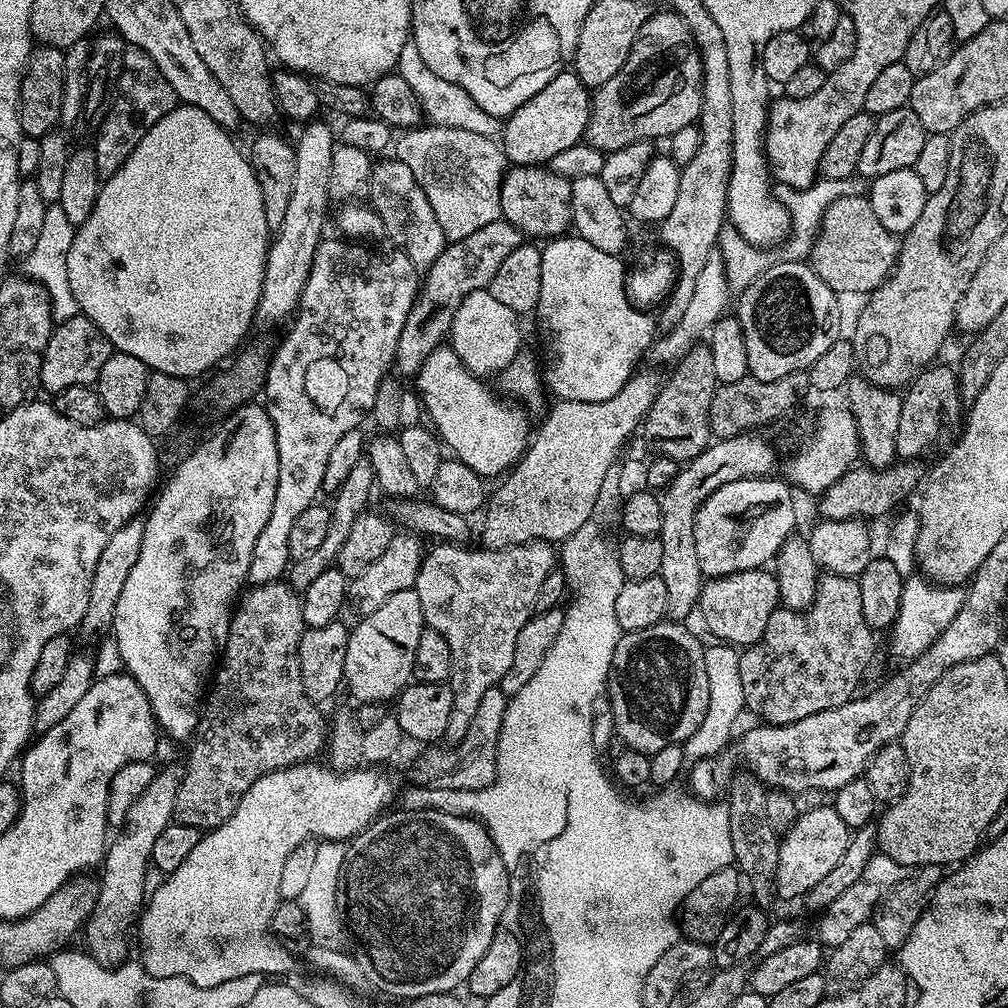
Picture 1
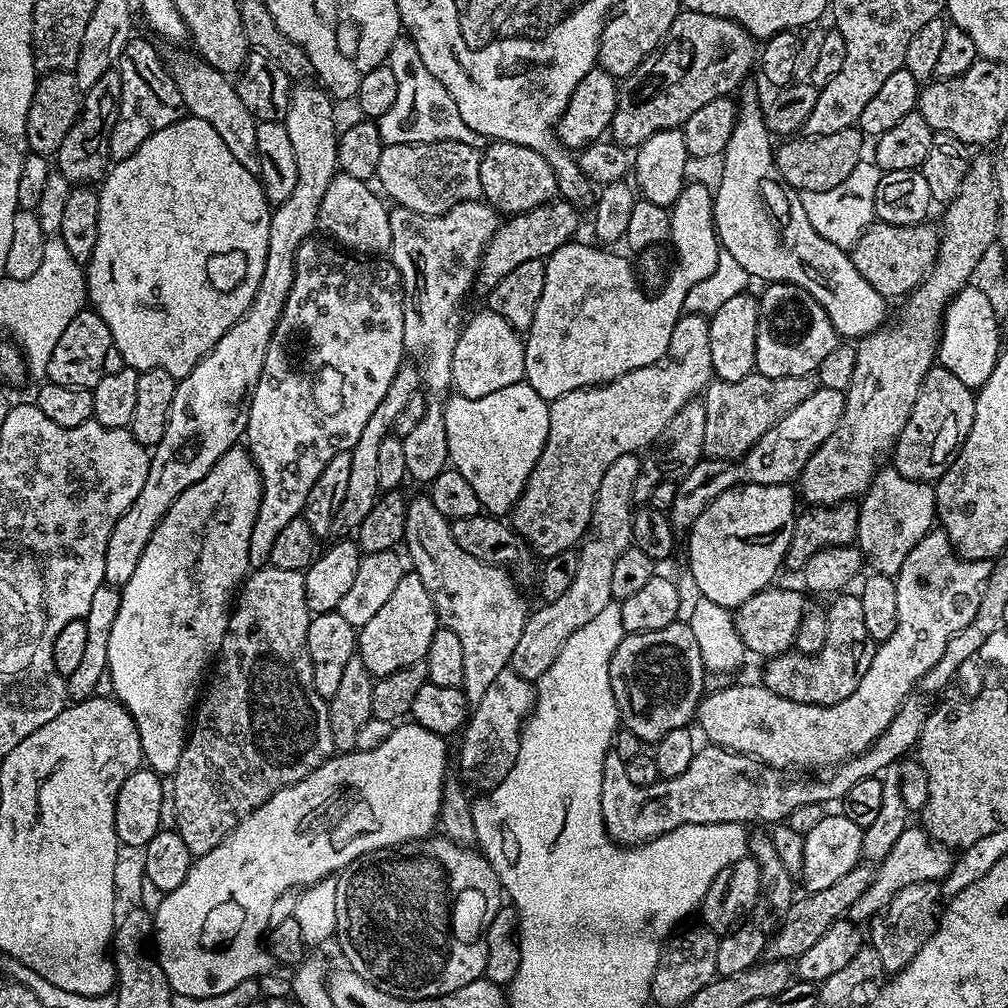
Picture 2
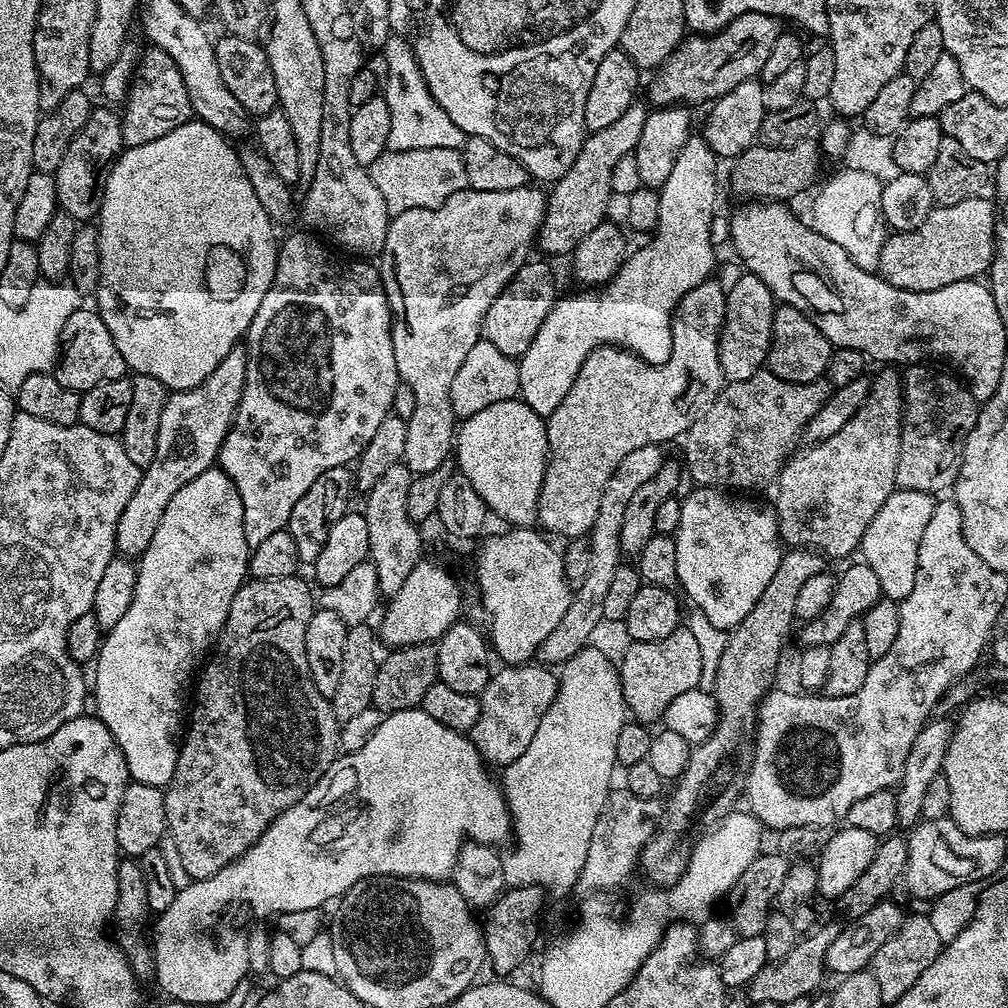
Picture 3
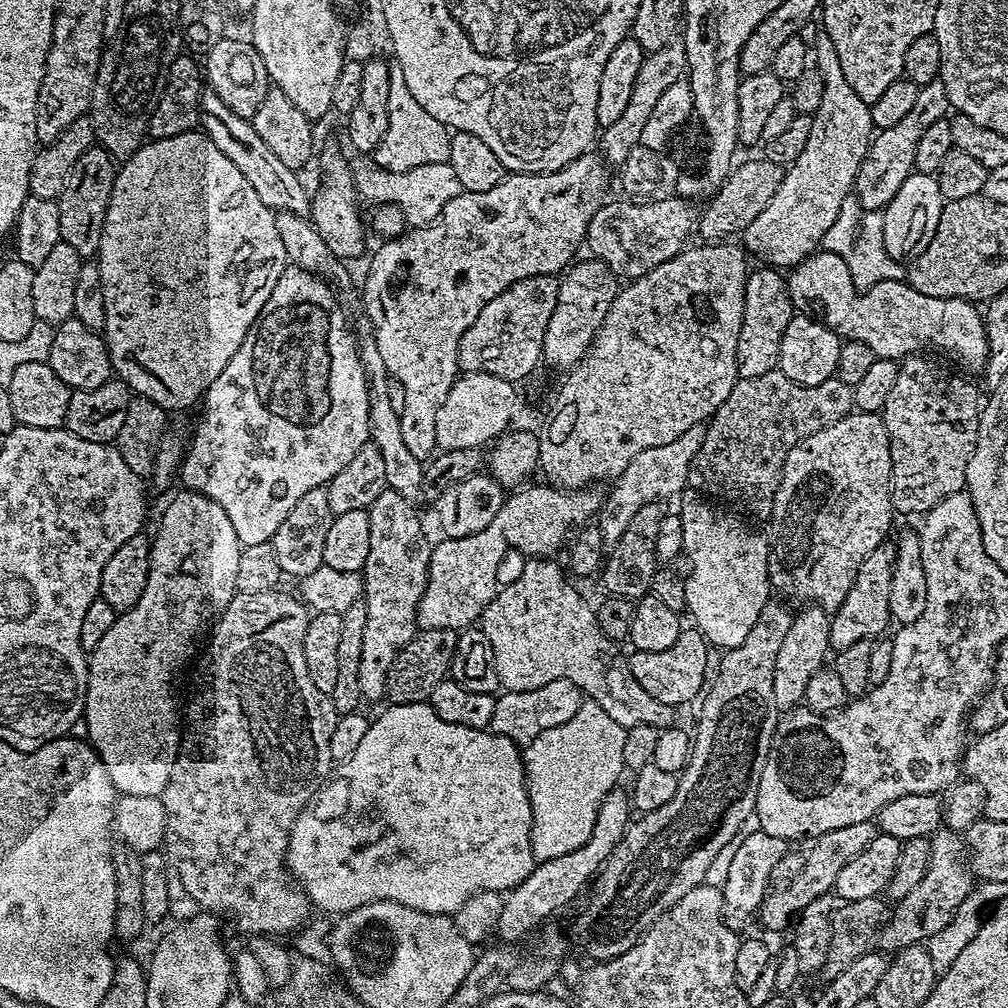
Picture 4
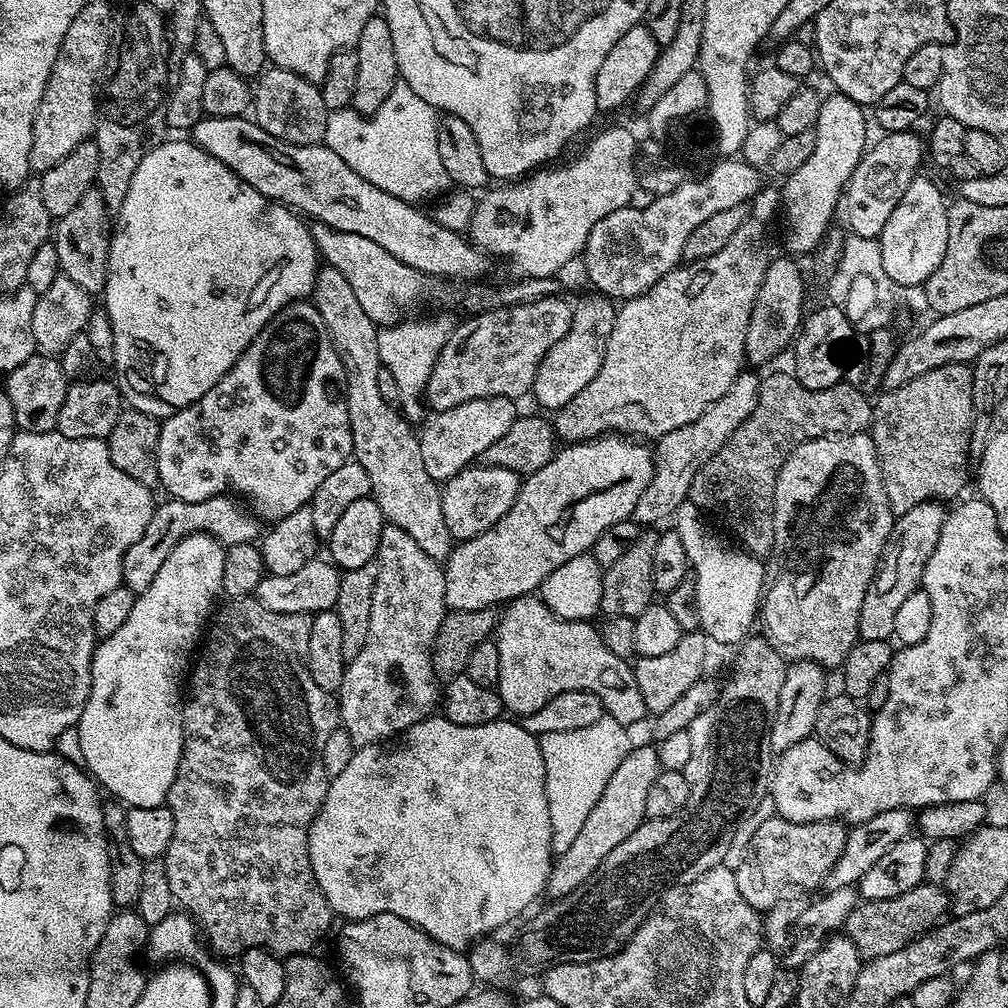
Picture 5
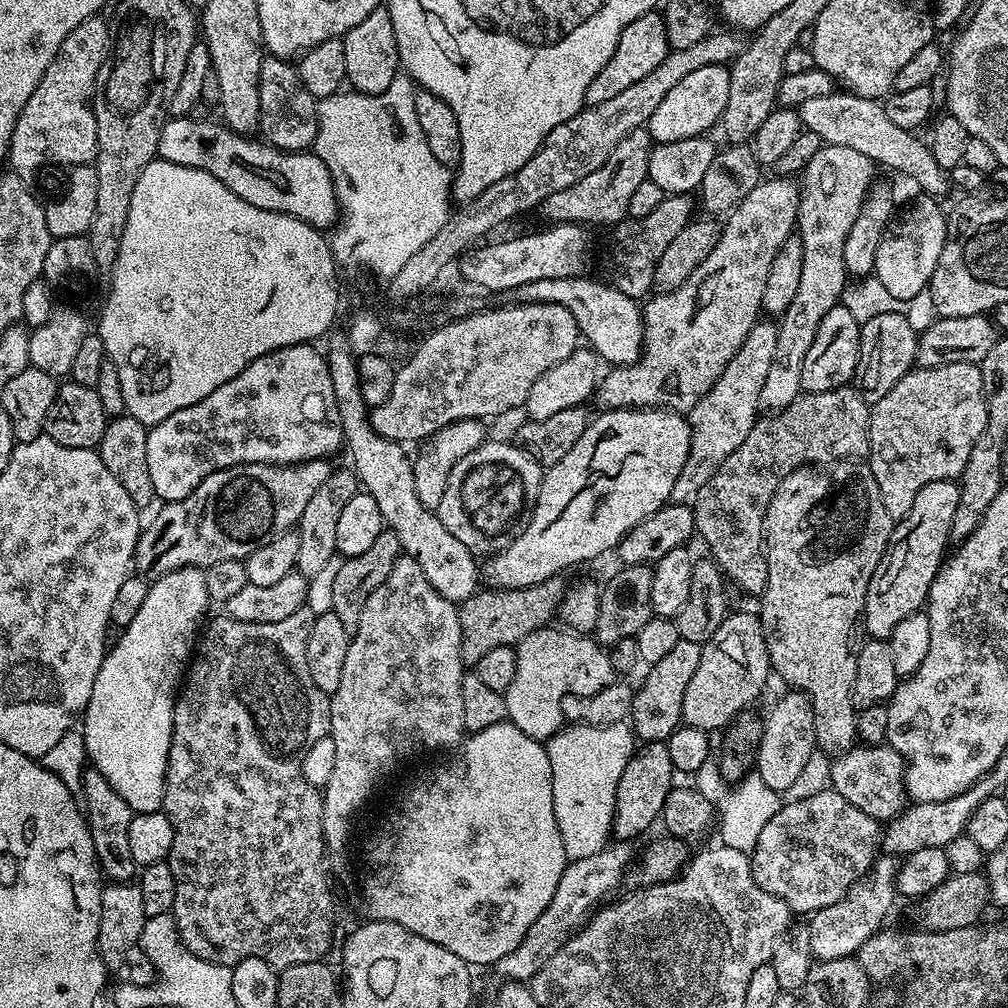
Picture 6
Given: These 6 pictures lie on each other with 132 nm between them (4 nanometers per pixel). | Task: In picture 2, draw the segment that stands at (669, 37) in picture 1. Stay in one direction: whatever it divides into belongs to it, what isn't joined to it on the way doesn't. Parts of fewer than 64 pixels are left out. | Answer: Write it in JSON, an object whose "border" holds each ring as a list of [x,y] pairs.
{"border":[[[682,10],[678,18],[674,18],[674,26],[666,30],[662,42],[640,63],[638,70],[619,81],[618,106],[614,110],[610,129],[612,143],[635,150],[656,132],[671,128],[683,129],[686,118],[706,106],[706,102],[714,102],[714,98],[723,96],[731,97],[745,83],[743,80],[747,78],[748,71],[751,68],[753,71],[758,48],[752,45],[752,35],[749,29],[721,16]]]}

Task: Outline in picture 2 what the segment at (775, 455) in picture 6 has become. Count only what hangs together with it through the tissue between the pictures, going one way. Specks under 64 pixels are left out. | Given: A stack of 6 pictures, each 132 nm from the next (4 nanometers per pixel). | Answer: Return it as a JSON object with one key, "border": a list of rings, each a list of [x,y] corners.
{"border":[[[760,372],[741,378],[739,382],[726,382],[713,379],[702,393],[702,403],[706,410],[706,434],[704,435],[704,456],[713,460],[739,461],[744,453],[750,451],[754,442],[770,430],[794,406],[806,402],[810,394],[820,387],[820,379],[811,372],[787,376],[786,378],[770,378]]]}

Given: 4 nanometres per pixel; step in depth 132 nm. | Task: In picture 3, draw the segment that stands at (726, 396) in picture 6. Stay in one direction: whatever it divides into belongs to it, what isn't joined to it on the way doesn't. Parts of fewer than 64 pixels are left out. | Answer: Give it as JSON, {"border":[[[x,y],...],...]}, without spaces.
{"border":[[[651,444],[626,454],[626,458],[618,462],[618,470],[614,470],[610,482],[606,482],[597,517],[594,518],[591,531],[587,534],[590,542],[590,574],[586,574],[586,582],[582,582],[580,589],[573,595],[572,605],[568,607],[566,614],[562,614],[562,622],[558,622],[558,626],[554,626],[550,634],[546,634],[546,642],[542,642],[538,653],[539,663],[545,666],[563,666],[570,658],[574,658],[574,654],[589,647],[591,640],[588,639],[595,634],[596,627],[604,620],[602,605],[606,602],[606,593],[610,591],[614,570],[622,563],[620,531],[622,518],[626,515],[626,506],[634,495],[634,490],[638,490],[643,484],[650,482],[654,474],[658,474],[666,459],[664,451],[661,445]]]}

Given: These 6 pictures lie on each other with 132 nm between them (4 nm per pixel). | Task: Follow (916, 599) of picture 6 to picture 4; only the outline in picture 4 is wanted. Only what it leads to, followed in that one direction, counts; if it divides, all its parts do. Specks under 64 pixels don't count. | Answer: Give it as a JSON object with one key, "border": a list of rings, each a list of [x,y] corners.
{"border":[[[885,542],[874,550],[874,554],[866,554],[866,562],[858,570],[858,578],[854,578],[854,586],[850,586],[850,594],[831,613],[830,645],[836,652],[846,650],[846,646],[854,646],[854,642],[863,640],[875,641],[883,637],[884,632],[893,619],[890,612],[890,584],[896,569],[897,549]]]}

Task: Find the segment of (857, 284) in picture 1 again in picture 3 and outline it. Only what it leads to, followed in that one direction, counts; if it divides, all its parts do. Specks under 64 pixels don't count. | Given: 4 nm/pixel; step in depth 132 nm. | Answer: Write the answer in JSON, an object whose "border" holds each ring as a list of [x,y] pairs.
{"border":[[[983,195],[971,196],[954,206],[933,206],[930,214],[918,226],[909,232],[893,231],[885,239],[880,255],[878,275],[890,286],[898,286],[898,290],[914,290],[915,292],[933,292],[942,290],[942,286],[950,286],[950,282],[962,282],[983,277],[992,266],[992,256],[996,252],[996,217],[998,208],[991,199],[984,200]]]}

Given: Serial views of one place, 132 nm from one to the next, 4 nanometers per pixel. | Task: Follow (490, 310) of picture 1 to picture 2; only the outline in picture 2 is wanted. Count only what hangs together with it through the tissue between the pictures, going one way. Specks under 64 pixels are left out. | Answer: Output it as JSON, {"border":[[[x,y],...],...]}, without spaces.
{"border":[[[483,311],[463,321],[452,355],[452,388],[466,398],[486,398],[486,394],[494,394],[494,390],[506,390],[506,386],[514,386],[524,380],[524,340],[521,333],[513,330],[510,322],[500,314]]]}

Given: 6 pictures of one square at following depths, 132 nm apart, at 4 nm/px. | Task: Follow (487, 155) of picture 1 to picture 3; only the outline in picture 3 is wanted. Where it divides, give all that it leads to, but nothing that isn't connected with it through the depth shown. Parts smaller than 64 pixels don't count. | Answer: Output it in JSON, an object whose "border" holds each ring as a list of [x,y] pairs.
{"border":[[[454,148],[389,150],[373,164],[367,165],[367,169],[374,186],[378,186],[378,194],[382,194],[382,202],[386,202],[386,210],[392,216],[406,210],[437,208],[446,202],[446,198],[450,198],[450,194],[458,194],[468,187],[463,155]]]}

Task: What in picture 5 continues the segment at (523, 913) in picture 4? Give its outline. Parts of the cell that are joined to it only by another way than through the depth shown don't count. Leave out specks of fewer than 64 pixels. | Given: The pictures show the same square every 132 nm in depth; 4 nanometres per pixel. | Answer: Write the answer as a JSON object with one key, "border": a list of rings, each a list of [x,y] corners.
{"border":[[[637,743],[622,758],[622,763],[614,774],[610,774],[610,782],[606,782],[606,790],[602,790],[602,798],[594,802],[594,810],[590,810],[590,815],[586,818],[578,838],[570,846],[570,850],[559,853],[553,859],[552,869],[548,875],[548,881],[544,887],[544,892],[552,900],[560,900],[564,896],[574,894],[582,882],[586,882],[606,862],[606,854],[610,850],[615,850],[620,843],[626,842],[638,826],[642,826],[646,819],[646,797],[650,795],[650,786],[654,786],[654,778],[662,771],[660,759],[656,753],[656,748],[651,744]]]}

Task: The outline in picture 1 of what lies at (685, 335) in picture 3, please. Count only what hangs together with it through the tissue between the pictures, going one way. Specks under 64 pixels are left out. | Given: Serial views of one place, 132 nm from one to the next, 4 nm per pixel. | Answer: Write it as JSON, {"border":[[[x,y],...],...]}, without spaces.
{"border":[[[644,371],[633,374],[622,390],[618,390],[614,398],[606,398],[606,402],[556,400],[553,403],[552,413],[544,420],[544,429],[537,436],[535,433],[519,464],[497,483],[501,484],[497,486],[496,493],[487,497],[482,514],[482,544],[485,549],[504,549],[536,541],[560,544],[593,517],[592,512],[600,504],[600,491],[602,482],[606,482],[606,474],[617,463],[616,459],[624,443],[631,438],[632,431],[643,425],[654,398],[660,393],[661,377]]]}

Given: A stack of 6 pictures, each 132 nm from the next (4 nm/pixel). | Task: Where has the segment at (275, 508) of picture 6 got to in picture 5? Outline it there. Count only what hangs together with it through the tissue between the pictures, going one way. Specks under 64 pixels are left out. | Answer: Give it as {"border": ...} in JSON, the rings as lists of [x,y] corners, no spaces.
{"border":[[[235,495],[215,496],[193,504],[171,498],[165,501],[161,508],[159,505],[153,511],[150,526],[146,526],[142,538],[138,538],[138,542],[134,542],[134,546],[130,546],[130,550],[126,550],[124,555],[122,584],[131,592],[139,594],[148,589],[150,582],[154,582],[154,574],[158,574],[158,566],[166,562],[170,550],[174,550],[174,546],[178,546],[178,542],[182,542],[182,538],[192,532],[205,532],[207,536],[213,536],[219,544],[225,546],[250,544],[261,535],[261,521]]]}

